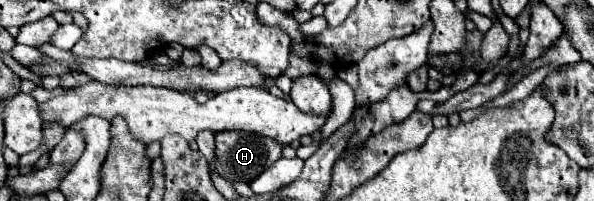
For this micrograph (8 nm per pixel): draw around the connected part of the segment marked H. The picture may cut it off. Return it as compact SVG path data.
M222 131L216 133L216 171L228 179L228 181L252 181L258 177L258 173L266 171L270 165L274 165L282 157L284 145L278 141L272 141L270 137L256 135L256 133L230 133Z

